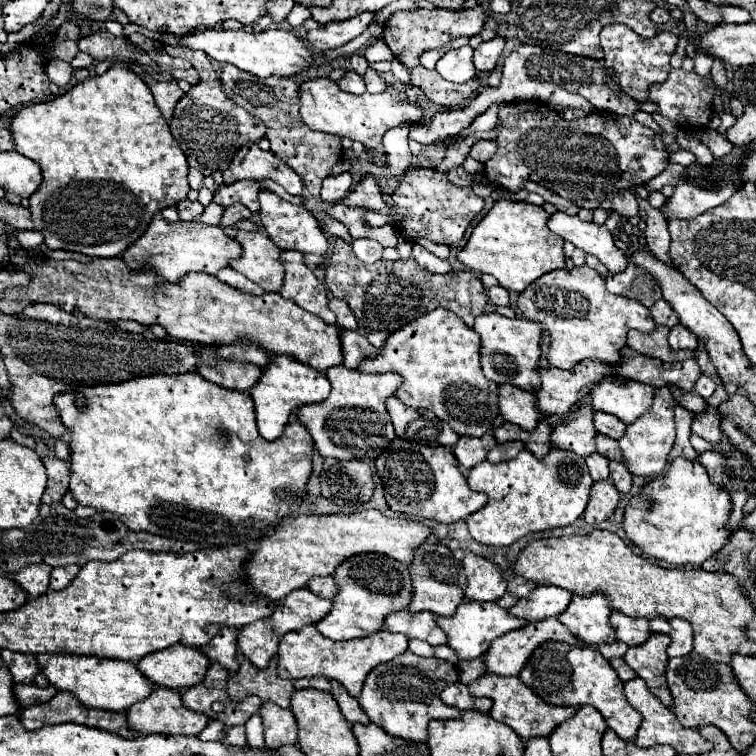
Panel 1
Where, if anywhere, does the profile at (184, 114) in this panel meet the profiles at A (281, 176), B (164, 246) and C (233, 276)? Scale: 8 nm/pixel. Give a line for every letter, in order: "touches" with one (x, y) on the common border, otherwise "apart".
A: touches (236, 152)
B: apart
C: apart

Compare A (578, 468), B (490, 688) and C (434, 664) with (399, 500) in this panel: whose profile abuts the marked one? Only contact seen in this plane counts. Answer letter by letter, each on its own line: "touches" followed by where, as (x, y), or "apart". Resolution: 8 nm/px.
A: touches (475, 491)
B: apart
C: apart

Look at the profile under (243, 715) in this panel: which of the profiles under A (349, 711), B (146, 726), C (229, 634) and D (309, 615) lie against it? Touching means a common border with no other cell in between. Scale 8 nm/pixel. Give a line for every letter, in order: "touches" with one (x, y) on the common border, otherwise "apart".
A: apart
B: touches (192, 709)
C: touches (222, 665)
D: apart

